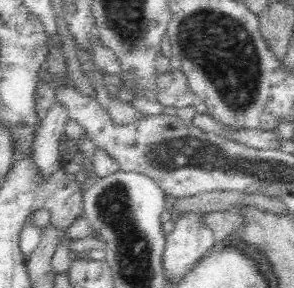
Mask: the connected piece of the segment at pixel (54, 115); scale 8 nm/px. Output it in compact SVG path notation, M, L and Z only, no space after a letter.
M54 102L40 121L33 138L33 163L42 177L50 177L61 167L62 157L58 144L63 138L65 124L69 119L67 108L59 102Z

